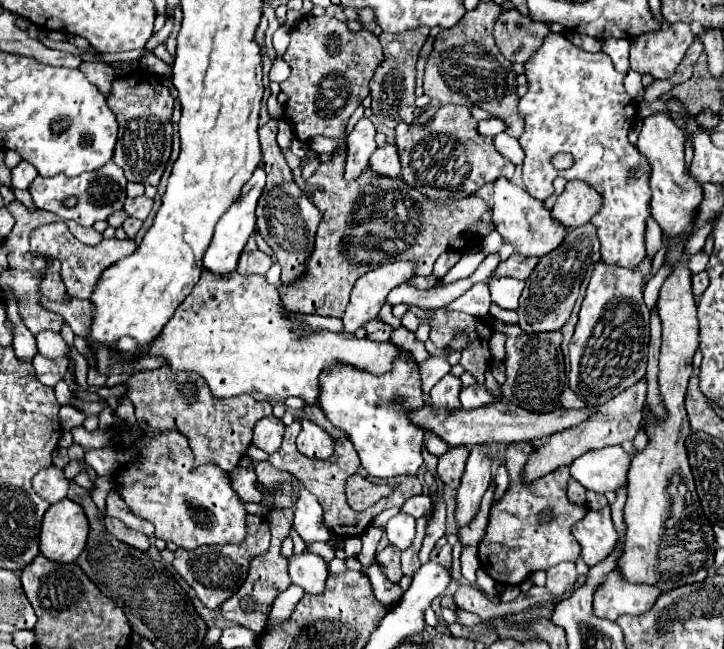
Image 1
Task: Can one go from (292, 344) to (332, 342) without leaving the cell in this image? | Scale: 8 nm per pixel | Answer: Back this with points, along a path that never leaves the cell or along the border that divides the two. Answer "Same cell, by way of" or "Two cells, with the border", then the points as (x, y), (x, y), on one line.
Same cell, by way of (312, 348)

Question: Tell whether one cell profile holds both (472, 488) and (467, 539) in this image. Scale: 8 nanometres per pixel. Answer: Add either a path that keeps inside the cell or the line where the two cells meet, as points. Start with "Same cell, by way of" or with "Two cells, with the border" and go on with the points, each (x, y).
Two cells, with the border (459, 528), (470, 524), (475, 518), (479, 511), (481, 500), (493, 481)

